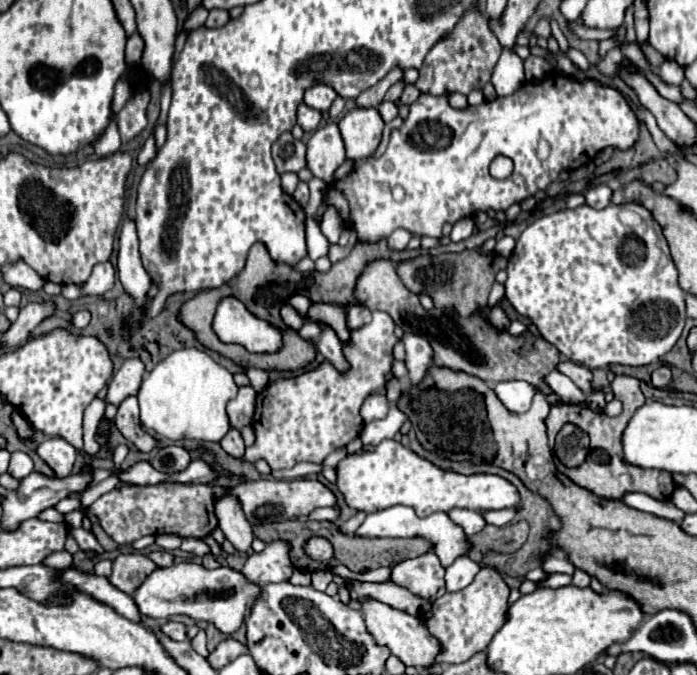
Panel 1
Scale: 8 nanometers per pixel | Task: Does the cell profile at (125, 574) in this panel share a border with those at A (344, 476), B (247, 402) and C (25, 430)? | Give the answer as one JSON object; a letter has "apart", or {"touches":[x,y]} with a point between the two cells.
{"A":"apart","B":"apart","C":"apart"}

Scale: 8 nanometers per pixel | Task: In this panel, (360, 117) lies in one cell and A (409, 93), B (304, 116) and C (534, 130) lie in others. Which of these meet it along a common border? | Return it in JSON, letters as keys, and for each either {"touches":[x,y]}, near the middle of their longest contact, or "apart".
{"A":"apart","B":"apart","C":{"touches":[362,158]}}

